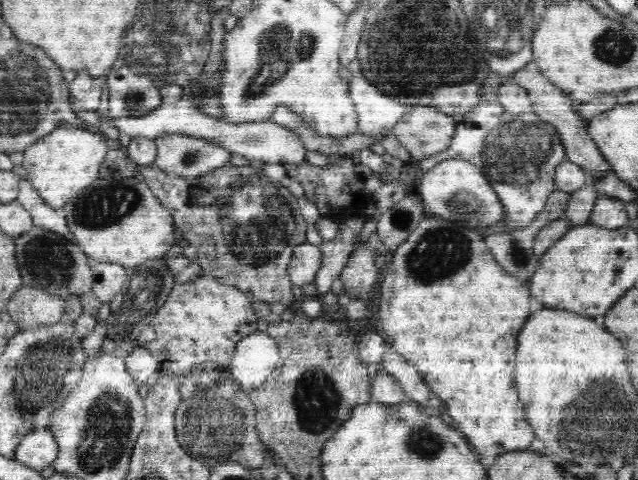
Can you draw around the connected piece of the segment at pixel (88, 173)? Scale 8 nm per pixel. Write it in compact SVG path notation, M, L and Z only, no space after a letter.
M61 124L25 149L22 166L27 171L31 186L46 204L53 209L60 209L100 177L99 169L107 150L111 148L107 144L107 140L91 132L87 126Z

